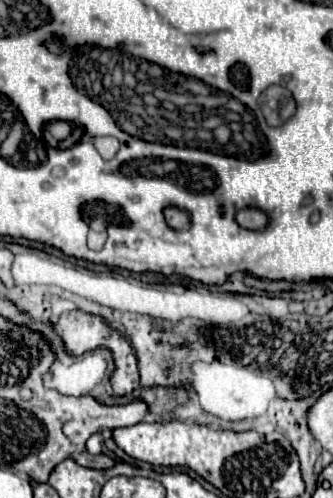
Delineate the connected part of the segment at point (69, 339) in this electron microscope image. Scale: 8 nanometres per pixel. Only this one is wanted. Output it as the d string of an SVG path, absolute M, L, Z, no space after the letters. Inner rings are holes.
M70 310L70 312L64 312L54 322L54 332L62 338L64 352L68 356L78 356L78 354L84 354L84 352L92 352L96 348L106 348L106 350L112 352L112 358L114 358L114 372L110 376L112 396L126 396L140 386L138 360L136 360L136 352L134 352L132 342L122 332L118 332L114 326L110 326L104 318L94 316L94 314L86 314L82 310Z

